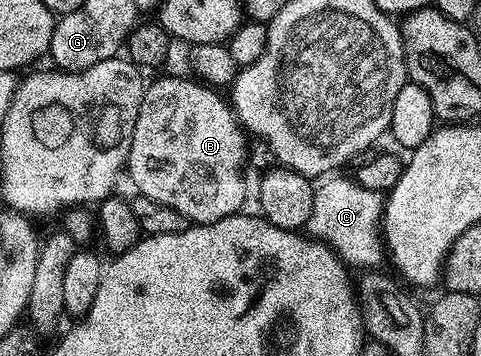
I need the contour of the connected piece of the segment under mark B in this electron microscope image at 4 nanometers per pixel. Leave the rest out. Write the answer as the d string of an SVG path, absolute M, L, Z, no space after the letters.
M161 76L154 84L150 83L141 95L139 118L135 118L135 130L131 138L131 150L127 161L127 176L133 179L136 191L147 198L155 198L155 202L163 202L163 206L171 206L171 210L179 210L193 224L210 224L228 216L236 216L242 211L241 203L245 200L245 176L241 171L247 168L247 136L243 131L232 107L220 100L214 89L198 82L196 79L184 80L181 76Z

